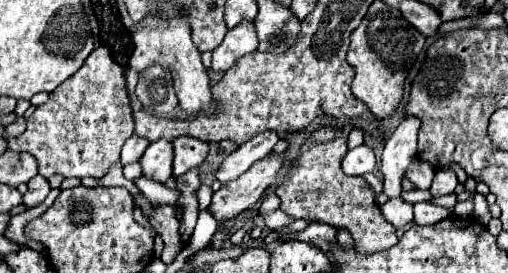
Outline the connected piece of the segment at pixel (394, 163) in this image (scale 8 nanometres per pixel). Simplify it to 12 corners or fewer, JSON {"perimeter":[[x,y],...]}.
{"perimeter":[[404,118],[384,146],[382,192],[398,198],[416,160],[416,118]]}

